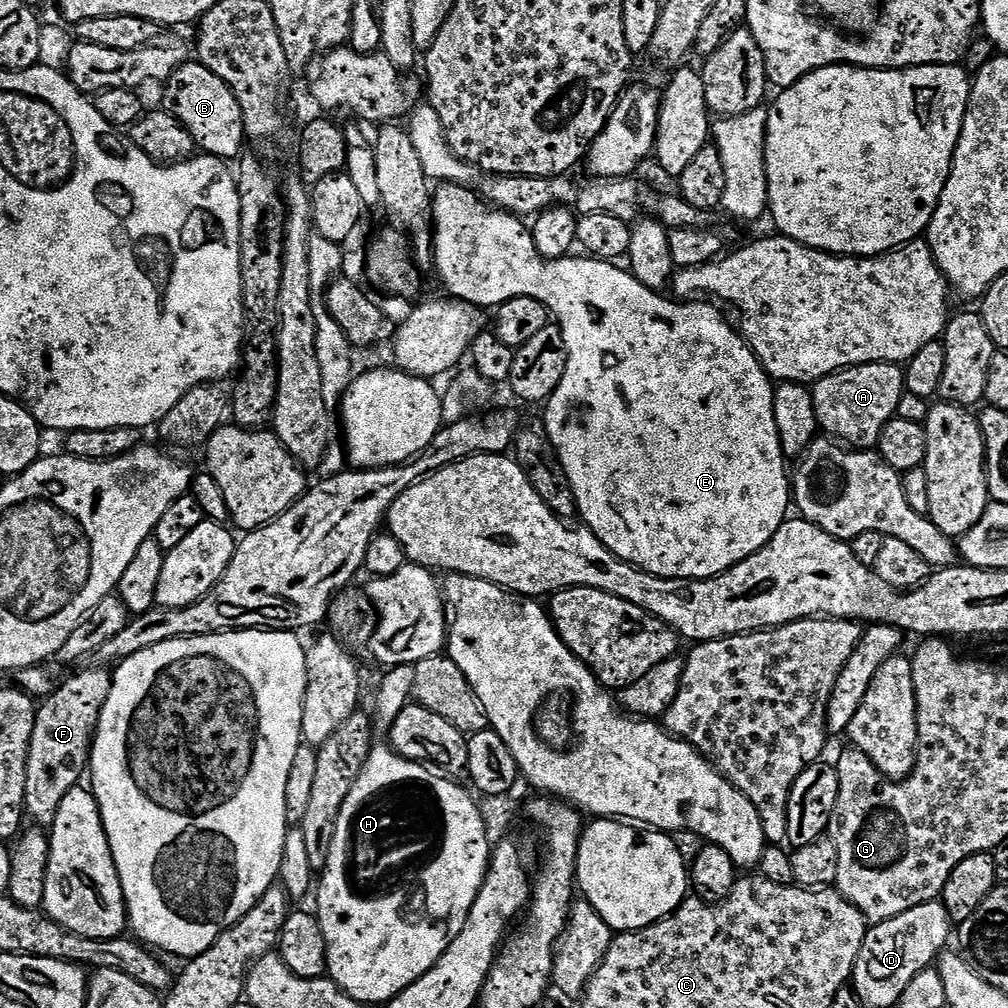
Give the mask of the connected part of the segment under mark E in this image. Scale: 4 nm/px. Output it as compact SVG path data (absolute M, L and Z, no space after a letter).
M460 182L441 183L437 187L440 189L436 188L431 197L430 224L434 229L435 271L440 271L441 282L452 290L451 295L457 300L465 300L467 304L485 310L495 310L510 298L538 298L538 302L547 306L555 323L560 325L562 338L566 338L566 374L562 374L558 390L554 390L546 402L545 408L548 409L542 413L542 419L550 434L550 442L554 442L554 450L562 462L562 470L566 470L566 478L570 478L579 519L584 519L581 521L620 560L671 580L708 580L762 550L762 546L766 546L766 542L770 542L784 521L789 519L790 472L784 469L786 457L778 438L778 425L774 423L773 381L760 365L754 350L734 327L733 321L731 324L712 304L667 300L659 291L642 286L631 271L623 267L615 268L618 266L607 260L589 258L584 254L569 254L556 260L544 257L535 248L529 225L521 217L485 202L477 193L476 197L462 185Z

